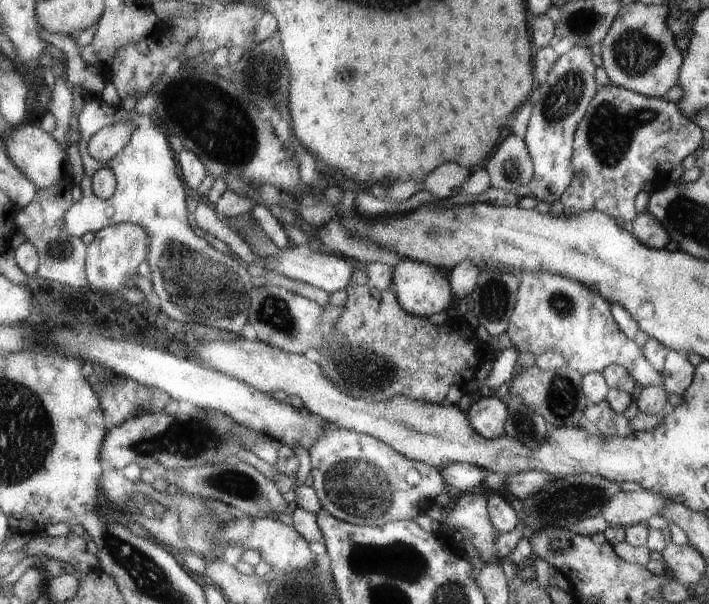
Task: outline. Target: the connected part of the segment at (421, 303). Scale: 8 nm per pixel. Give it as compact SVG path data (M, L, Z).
M401 259L392 267L389 287L392 288L398 305L405 313L421 318L446 309L447 305L454 300L448 280L441 270L424 262Z

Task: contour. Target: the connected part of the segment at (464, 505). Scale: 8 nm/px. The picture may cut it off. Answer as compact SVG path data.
M481 491L461 493L453 506L445 511L444 525L457 526L471 534L471 544L480 556L477 562L494 562L494 540L498 534L489 522L486 500Z

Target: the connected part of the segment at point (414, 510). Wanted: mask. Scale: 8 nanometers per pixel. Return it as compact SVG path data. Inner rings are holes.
M327 424L320 429L314 444L308 448L310 475L313 490L320 502L320 508L337 520L356 525L378 527L389 521L412 520L425 514L434 504L435 497L443 490L439 471L430 464L414 461L388 447L383 441L368 434L349 430L338 425Z

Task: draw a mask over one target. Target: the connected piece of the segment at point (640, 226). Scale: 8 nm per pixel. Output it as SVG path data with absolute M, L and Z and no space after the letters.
M647 211L637 213L629 222L630 233L649 248L664 248L670 242L669 235L664 226L655 220Z

